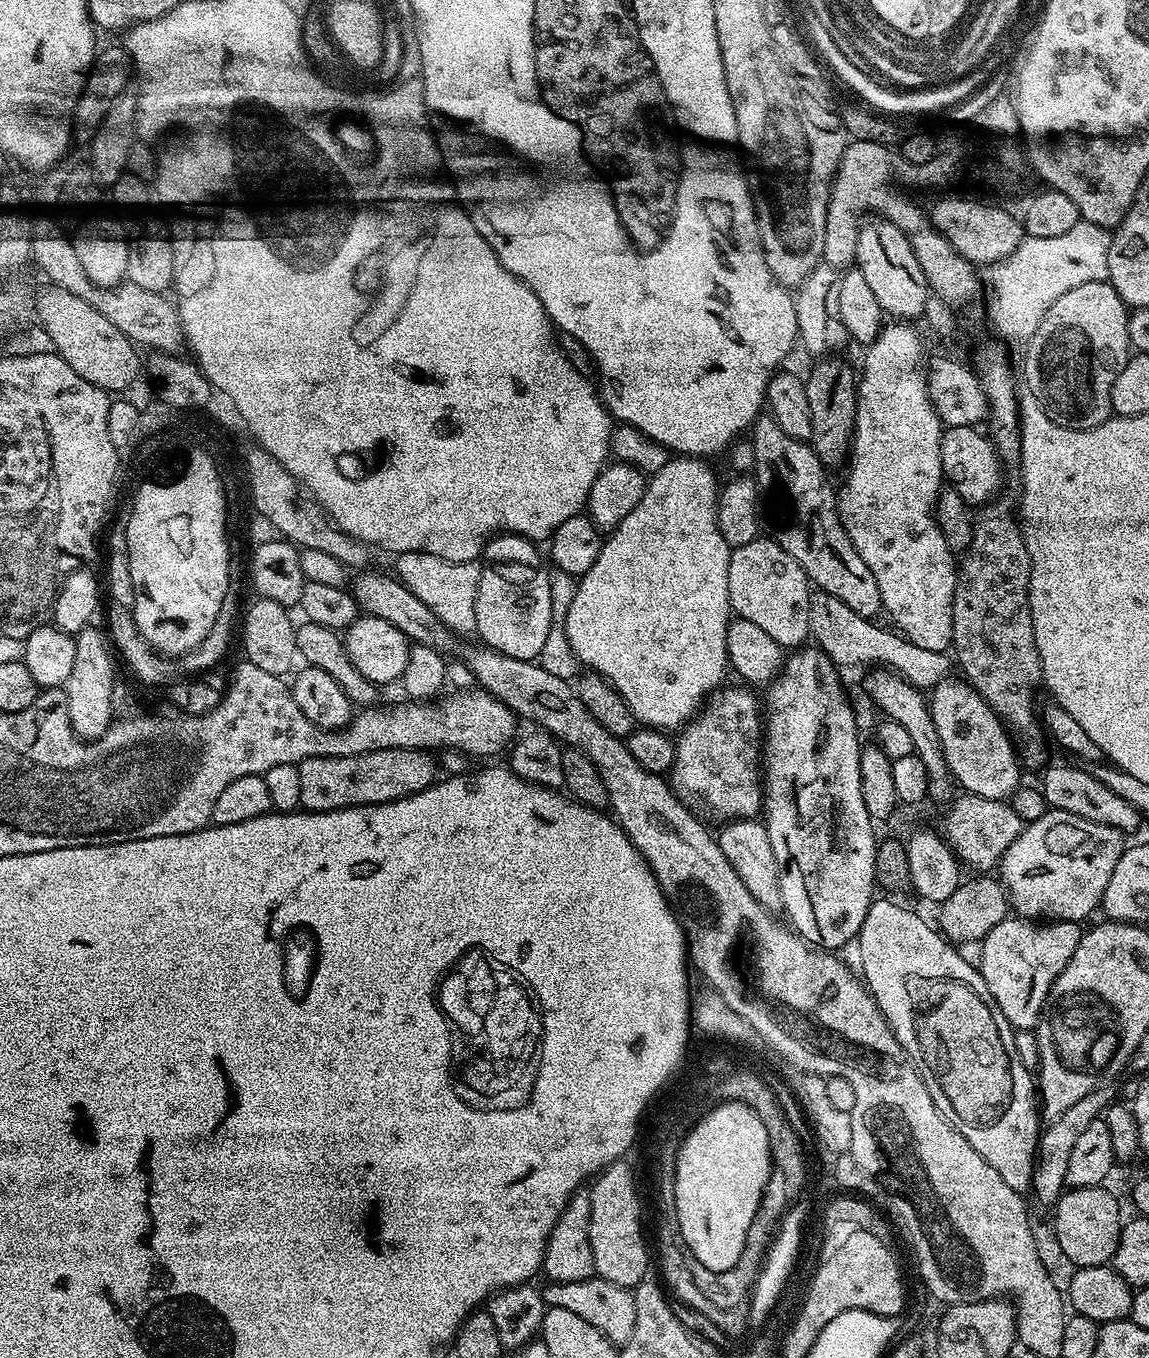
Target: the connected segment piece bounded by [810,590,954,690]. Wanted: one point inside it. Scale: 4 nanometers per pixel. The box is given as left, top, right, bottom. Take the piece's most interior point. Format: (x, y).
(846, 638)

